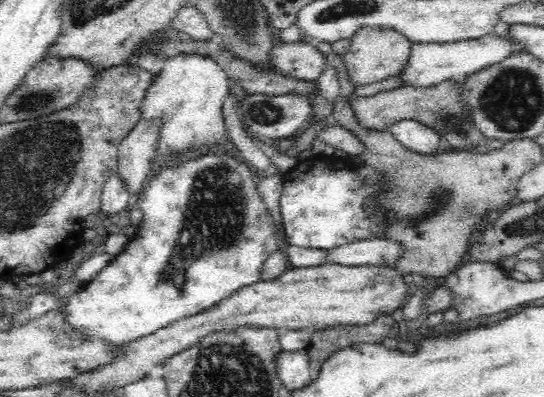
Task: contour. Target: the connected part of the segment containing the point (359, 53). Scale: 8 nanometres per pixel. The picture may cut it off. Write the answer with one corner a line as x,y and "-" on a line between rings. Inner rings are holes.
364,27
355,32
351,45
342,54
346,76
355,90
401,73
409,61
410,44
404,36
388,29

